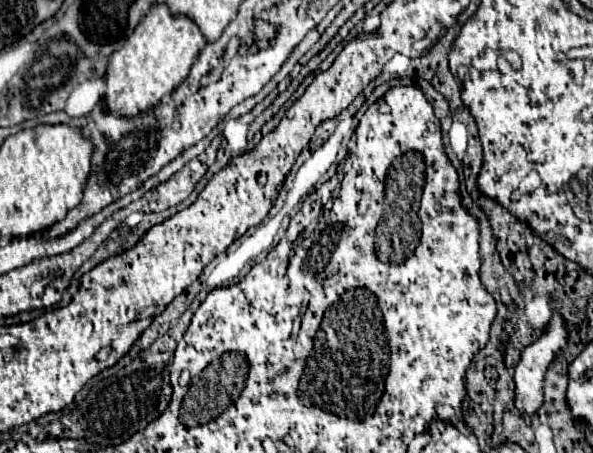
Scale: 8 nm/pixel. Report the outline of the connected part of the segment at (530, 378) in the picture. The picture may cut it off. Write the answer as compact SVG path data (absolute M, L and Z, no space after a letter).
M552 312L552 318L550 318L544 334L536 342L532 342L530 346L524 348L524 352L520 356L520 362L516 366L516 372L514 372L514 384L516 384L514 404L516 404L516 408L520 410L522 416L526 416L526 414L534 416L540 410L540 406L544 404L544 376L546 376L546 370L554 362L556 354L566 348L566 344L568 344L566 320L564 320L564 316L560 316L560 312Z

